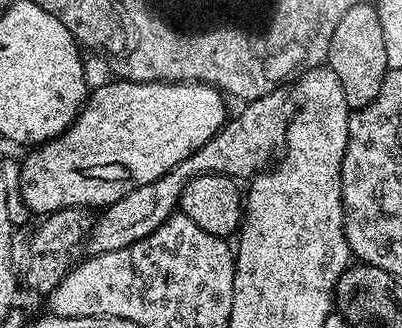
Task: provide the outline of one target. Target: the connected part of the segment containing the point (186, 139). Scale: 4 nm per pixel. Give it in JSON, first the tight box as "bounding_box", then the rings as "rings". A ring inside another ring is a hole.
{"bounding_box":[16,78,228,214],"rings":[[[115,78],[111,84],[100,85],[87,95],[82,111],[70,127],[55,140],[27,151],[30,153],[22,169],[16,173],[23,202],[34,214],[49,214],[61,208],[102,210],[134,188],[156,182],[156,178],[168,174],[172,166],[188,158],[222,129],[228,119],[222,95],[219,89],[197,82],[143,82]]]}

